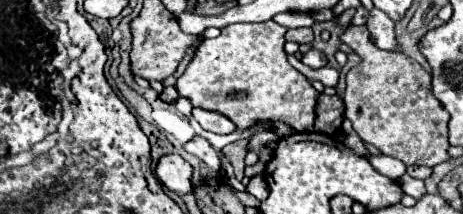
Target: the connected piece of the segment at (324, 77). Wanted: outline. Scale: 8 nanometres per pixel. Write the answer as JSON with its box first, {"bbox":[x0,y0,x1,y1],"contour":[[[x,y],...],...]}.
{"bbox":[288,55,339,87],"contour":[[[288,55],[288,61],[290,61],[294,67],[298,67],[311,82],[318,80],[324,86],[335,87],[339,81],[339,71],[333,67],[325,66],[318,69],[318,71],[312,71],[312,69],[304,67],[294,55]]]}

